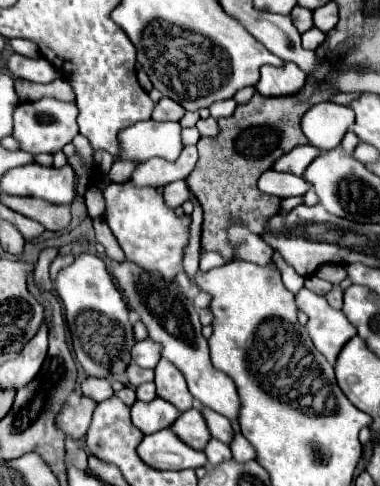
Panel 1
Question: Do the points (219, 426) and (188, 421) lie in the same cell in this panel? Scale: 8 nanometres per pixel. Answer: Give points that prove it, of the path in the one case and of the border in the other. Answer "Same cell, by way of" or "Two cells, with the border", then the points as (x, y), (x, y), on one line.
Two cells, with the border (199, 405), (199, 408), (202, 410), (202, 413), (204, 414), (204, 417), (207, 421), (207, 430), (210, 430), (210, 433), (212, 434), (213, 438)

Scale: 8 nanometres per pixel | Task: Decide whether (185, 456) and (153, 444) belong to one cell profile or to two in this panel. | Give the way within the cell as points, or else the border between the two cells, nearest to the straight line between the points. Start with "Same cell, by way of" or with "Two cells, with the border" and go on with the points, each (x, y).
Same cell, by way of (182, 452)

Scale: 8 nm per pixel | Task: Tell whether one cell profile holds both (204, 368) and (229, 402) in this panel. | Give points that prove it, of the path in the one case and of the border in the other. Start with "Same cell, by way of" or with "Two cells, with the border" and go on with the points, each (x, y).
Same cell, by way of (214, 387)

